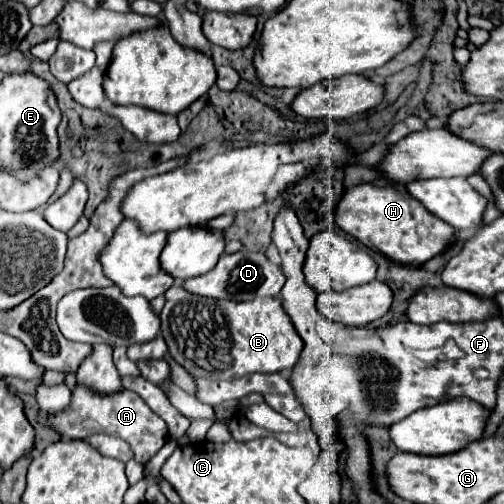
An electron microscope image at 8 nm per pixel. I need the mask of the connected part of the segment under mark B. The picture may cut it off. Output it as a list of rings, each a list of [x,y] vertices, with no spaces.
[[[174,283],[166,291],[166,305],[160,313],[162,337],[176,363],[192,377],[234,379],[248,373],[276,373],[292,369],[302,351],[302,339],[280,307],[278,297],[254,301],[216,301],[184,291]]]

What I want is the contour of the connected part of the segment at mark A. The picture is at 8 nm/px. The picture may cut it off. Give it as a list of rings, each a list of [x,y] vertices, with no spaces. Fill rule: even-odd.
[[[76,385],[72,389],[72,401],[66,409],[50,415],[44,411],[38,411],[38,419],[40,425],[50,427],[52,431],[56,431],[62,439],[86,439],[94,433],[106,433],[112,437],[120,437],[126,443],[130,443],[132,451],[134,451],[134,459],[138,463],[148,463],[169,439],[168,427],[162,419],[158,417],[140,395],[136,395],[134,391],[128,389],[120,389],[112,395],[100,395],[98,391],[94,391],[88,385]]]

